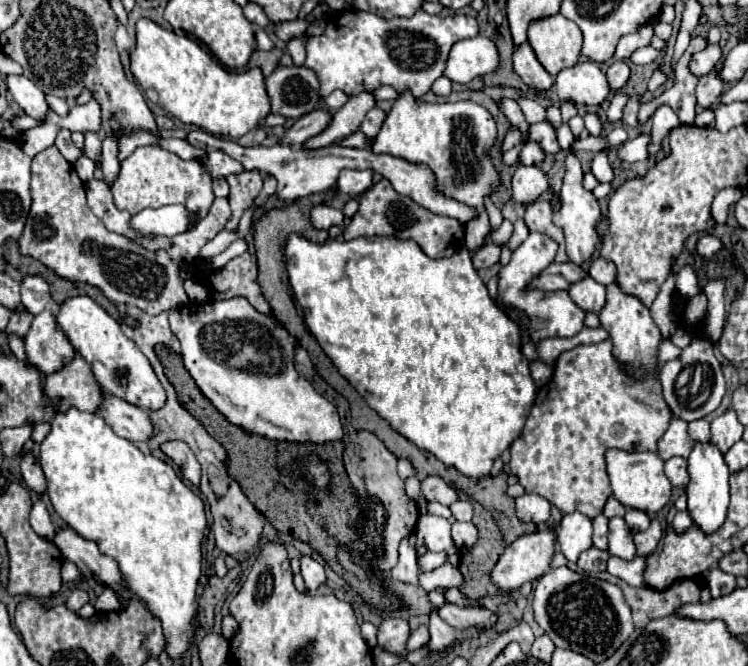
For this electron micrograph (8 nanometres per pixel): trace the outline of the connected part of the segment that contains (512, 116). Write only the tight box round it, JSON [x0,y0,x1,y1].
[499,97,529,133]

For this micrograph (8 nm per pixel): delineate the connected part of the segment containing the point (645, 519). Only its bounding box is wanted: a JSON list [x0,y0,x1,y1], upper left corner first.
[625,509,649,531]

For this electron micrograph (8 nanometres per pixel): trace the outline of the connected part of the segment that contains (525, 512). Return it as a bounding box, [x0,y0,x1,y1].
[515,493,551,525]

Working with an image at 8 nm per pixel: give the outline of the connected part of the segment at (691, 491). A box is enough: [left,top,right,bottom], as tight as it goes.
[687,441,729,533]

